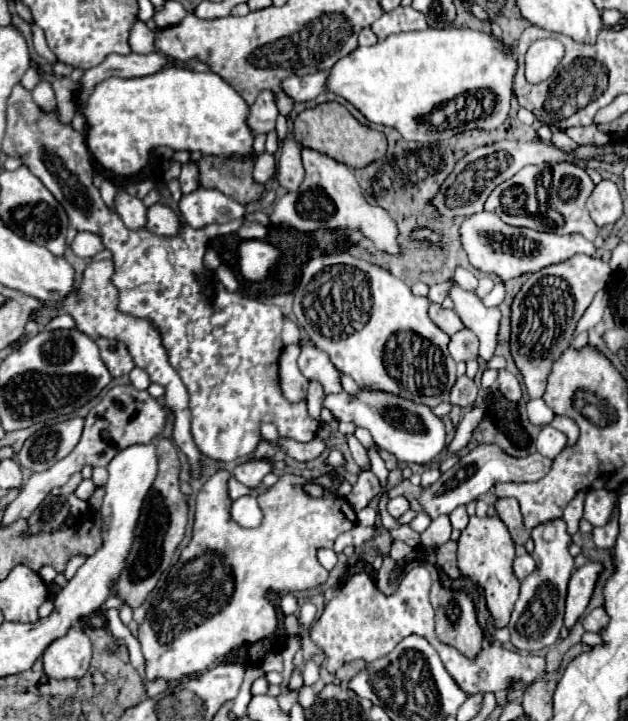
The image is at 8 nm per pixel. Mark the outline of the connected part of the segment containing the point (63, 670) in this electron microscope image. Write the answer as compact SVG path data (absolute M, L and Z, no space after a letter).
M73 625L65 637L53 641L43 653L43 669L53 679L79 679L91 663L91 641L87 633Z

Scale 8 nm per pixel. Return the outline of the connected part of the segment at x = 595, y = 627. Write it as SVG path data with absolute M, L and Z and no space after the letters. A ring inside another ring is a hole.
M603 607L593 609L593 611L583 619L583 627L585 627L585 631L599 633L605 625L607 625L607 613L603 611Z

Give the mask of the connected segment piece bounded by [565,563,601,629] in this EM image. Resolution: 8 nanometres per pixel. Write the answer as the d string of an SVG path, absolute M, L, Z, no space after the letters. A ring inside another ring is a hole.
M587 563L573 571L567 587L567 601L565 601L565 627L571 629L583 609L587 607L597 575L601 571L601 563Z

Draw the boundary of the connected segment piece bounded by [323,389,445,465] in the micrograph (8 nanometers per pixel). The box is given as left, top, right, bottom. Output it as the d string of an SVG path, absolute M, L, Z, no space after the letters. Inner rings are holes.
M359 391L359 399L353 399L349 393L339 393L339 395L325 395L323 397L323 407L327 407L333 417L337 421L353 421L357 427L363 427L367 429L371 435L373 435L373 441L389 451L391 455L395 455L397 459L405 461L405 463L419 463L419 465L427 465L431 463L433 459L437 459L441 455L441 451L445 451L445 427L443 427L443 421L439 417L435 417L431 413L429 407L423 407L423 405L417 405L417 403L411 403L409 399L399 399L395 395L383 395L381 391Z

